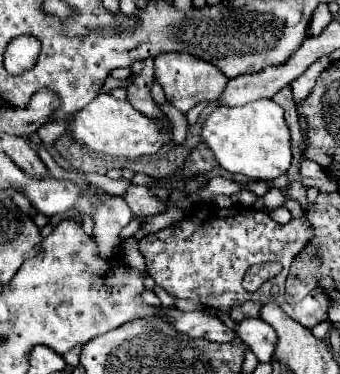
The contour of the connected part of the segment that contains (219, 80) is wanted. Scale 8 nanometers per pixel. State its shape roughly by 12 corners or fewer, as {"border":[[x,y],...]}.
{"border":[[187,52],[155,56],[155,80],[183,114],[229,82]]}

